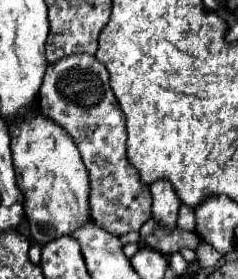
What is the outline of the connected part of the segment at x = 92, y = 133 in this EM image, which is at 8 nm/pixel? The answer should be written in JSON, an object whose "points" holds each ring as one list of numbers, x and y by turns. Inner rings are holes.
{"points":[[93,55,63,57,51,63,39,91,39,111,73,137,91,177,91,211,95,223,115,237,139,231,151,217,151,191,139,181,139,173,125,157,125,117,109,87,105,65]]}

